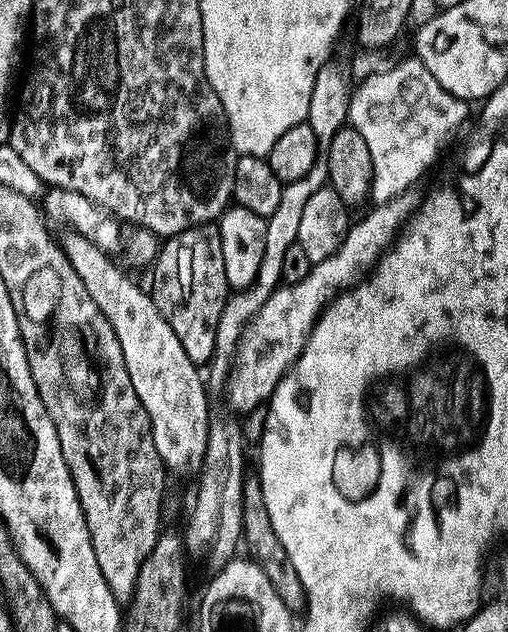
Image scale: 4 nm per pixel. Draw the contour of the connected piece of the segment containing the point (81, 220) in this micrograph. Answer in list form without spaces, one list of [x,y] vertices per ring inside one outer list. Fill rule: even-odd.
[[[48,188],[42,197],[42,211],[49,221],[58,220],[68,224],[64,226],[69,226],[78,234],[82,234],[82,238],[94,242],[94,246],[98,246],[98,250],[109,254],[124,251],[125,261],[123,260],[123,263],[129,269],[151,269],[156,262],[156,255],[160,253],[161,237],[155,236],[148,228],[136,228],[124,240],[125,225],[122,221],[110,210],[106,210],[106,206],[86,198],[86,194],[78,194],[78,190]]]

